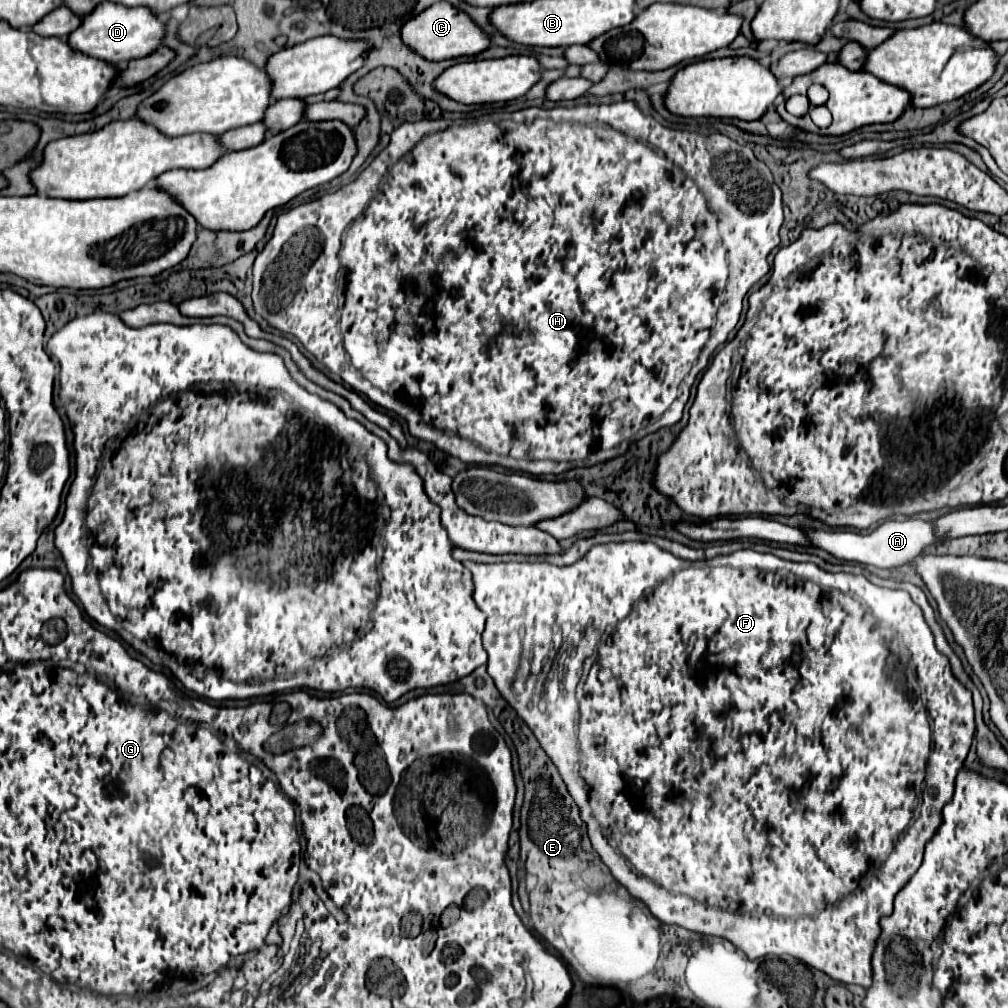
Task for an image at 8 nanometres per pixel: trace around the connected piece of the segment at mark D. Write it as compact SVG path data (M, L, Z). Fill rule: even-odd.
M112 1L100 3L92 13L84 17L80 27L68 35L68 45L84 55L96 57L100 61L108 61L110 65L124 65L132 59L140 59L150 55L162 41L164 35L164 21L152 15L146 7L124 7Z

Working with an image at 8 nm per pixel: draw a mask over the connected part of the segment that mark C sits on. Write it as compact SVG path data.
M446 1L434 3L434 7L428 7L426 11L410 17L402 27L400 27L400 39L406 47L412 47L420 57L428 61L444 61L444 59L456 59L456 57L472 57L484 49L490 47L488 35L478 29L472 19L452 7Z

